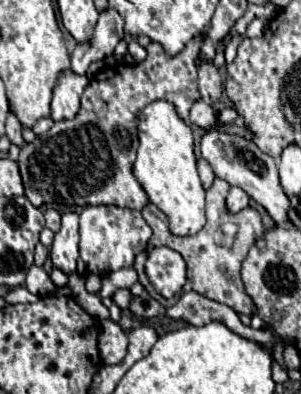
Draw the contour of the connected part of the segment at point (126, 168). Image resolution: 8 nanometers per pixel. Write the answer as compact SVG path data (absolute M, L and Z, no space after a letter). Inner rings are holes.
M194 37L178 57L166 57L158 43L150 43L144 61L100 69L82 95L80 113L72 121L58 121L46 135L28 143L26 157L18 159L24 191L32 205L42 207L58 197L70 197L68 191L88 191L84 193L88 205L118 205L140 211L148 203L148 195L132 175L138 149L136 115L148 103L168 101L188 121L190 107L200 99L194 67L200 45L202 39Z

